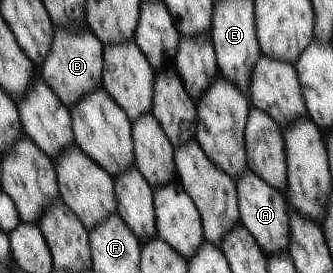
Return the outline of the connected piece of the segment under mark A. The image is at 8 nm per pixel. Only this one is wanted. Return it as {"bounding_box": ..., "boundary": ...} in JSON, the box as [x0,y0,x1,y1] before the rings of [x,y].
{"bounding_box":[237,167,291,255],"boundary":[[[250,167],[239,176],[237,181],[241,223],[251,232],[266,254],[281,254],[287,251],[290,255],[291,217],[288,214],[288,203],[281,191],[269,185]]]}

